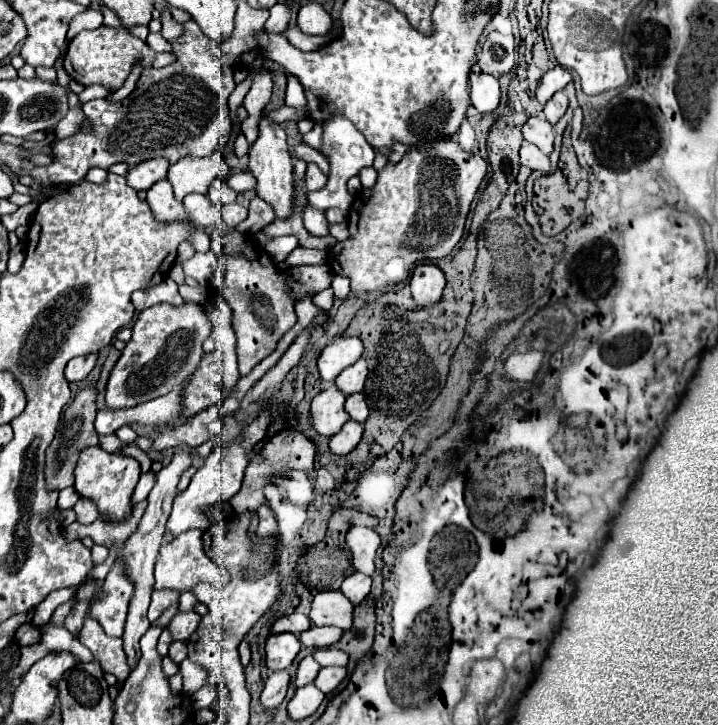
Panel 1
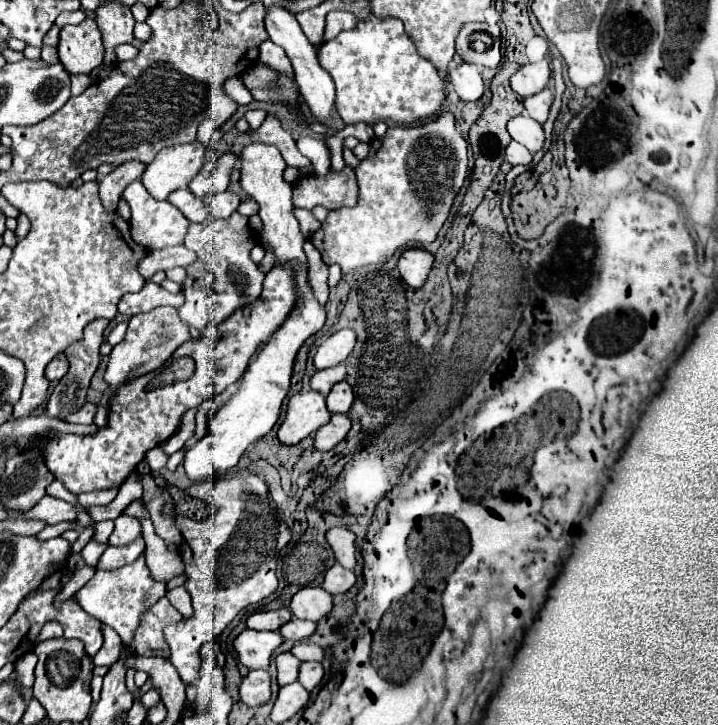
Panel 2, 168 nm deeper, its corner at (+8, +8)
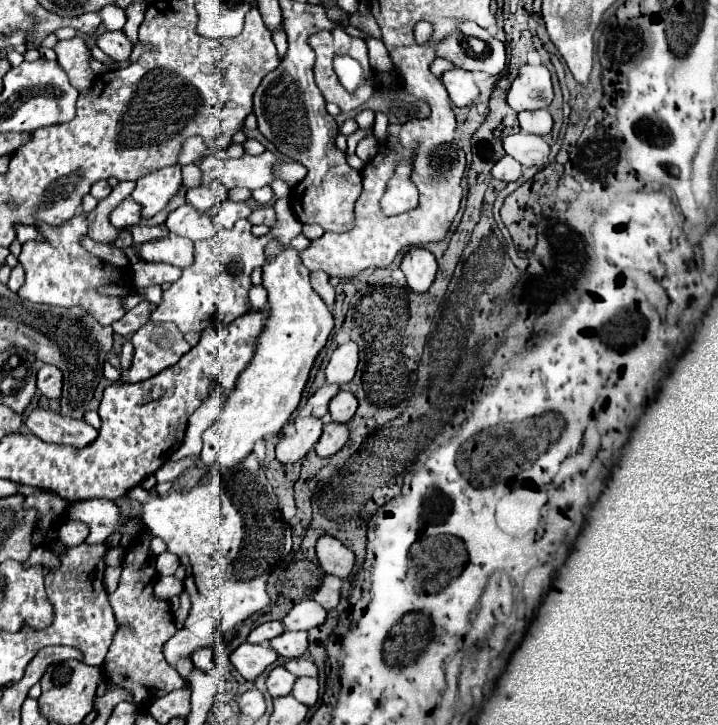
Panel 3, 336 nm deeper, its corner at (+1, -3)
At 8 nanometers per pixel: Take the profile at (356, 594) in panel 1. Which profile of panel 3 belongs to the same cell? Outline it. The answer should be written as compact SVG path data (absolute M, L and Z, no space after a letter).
M325 575L325 577L321 579L321 585L319 585L319 589L317 589L317 593L315 593L313 599L315 599L323 609L331 611L331 609L337 607L337 603L339 603L341 583L343 583L343 581L341 581L339 577Z

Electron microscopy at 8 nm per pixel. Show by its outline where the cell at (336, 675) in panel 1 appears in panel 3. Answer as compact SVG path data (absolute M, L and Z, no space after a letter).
M299 677L293 685L293 691L291 695L307 705L307 707L313 707L315 701L317 701L317 691L319 691L319 683L317 683L317 677Z

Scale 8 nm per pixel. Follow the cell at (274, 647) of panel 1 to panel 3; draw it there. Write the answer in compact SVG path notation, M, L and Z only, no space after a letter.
M241 643L231 653L233 667L247 681L257 679L275 659L277 659L277 653L269 645L249 645L249 643Z

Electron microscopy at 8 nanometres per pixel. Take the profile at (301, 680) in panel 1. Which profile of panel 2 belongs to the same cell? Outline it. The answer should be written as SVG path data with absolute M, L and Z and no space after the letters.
M284 652L276 656L276 668L278 668L278 684L290 684L298 678L298 670L300 670L300 660L296 656L292 656L292 652Z

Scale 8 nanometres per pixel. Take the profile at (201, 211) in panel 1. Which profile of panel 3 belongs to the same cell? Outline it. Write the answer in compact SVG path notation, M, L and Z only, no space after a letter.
M187 203L179 209L175 209L167 221L165 221L167 229L173 235L179 237L187 237L191 241L199 241L199 239L211 239L217 231L213 219L207 213L199 213L197 209L189 207Z

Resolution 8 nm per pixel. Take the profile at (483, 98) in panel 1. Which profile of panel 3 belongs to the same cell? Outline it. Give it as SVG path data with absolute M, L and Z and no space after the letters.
M451 69L451 71L445 71L441 75L441 81L443 81L445 89L449 91L451 103L455 103L457 107L467 107L473 101L477 101L477 97L479 97L479 89L473 81L471 71Z

